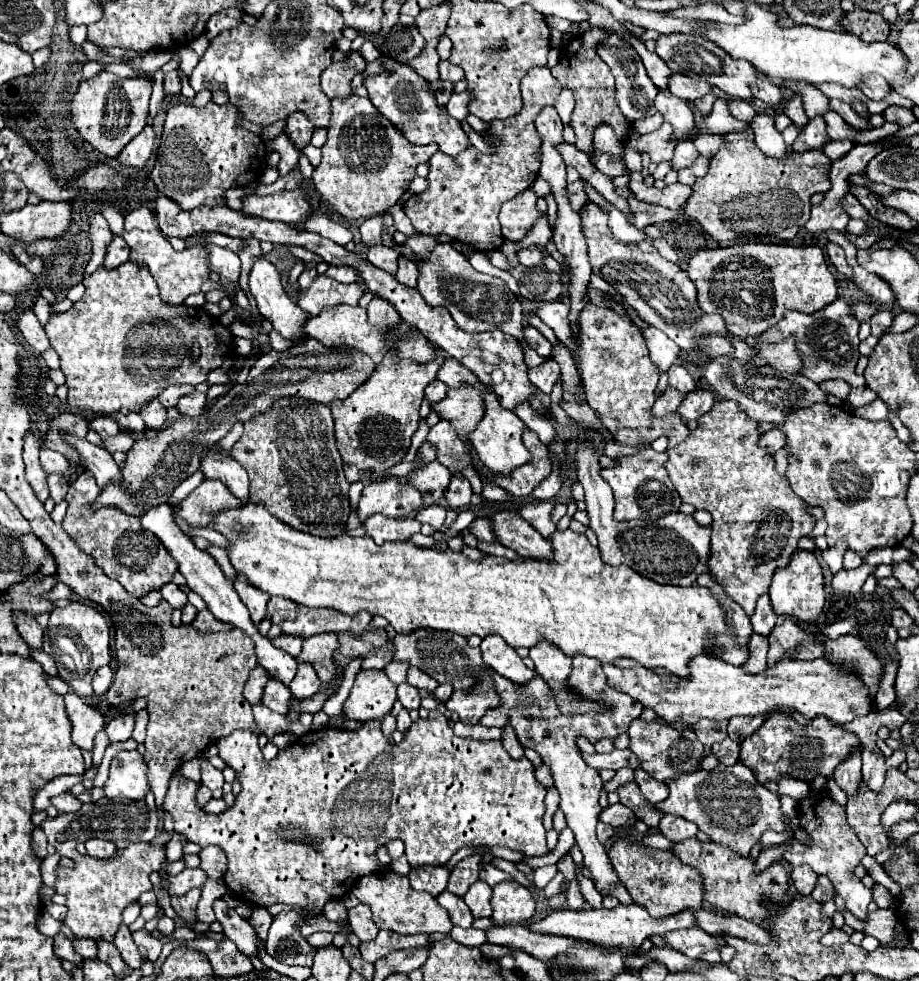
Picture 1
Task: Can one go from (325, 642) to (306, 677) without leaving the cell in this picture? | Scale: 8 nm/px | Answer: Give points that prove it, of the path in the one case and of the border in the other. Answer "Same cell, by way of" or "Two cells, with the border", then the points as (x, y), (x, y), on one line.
Two cells, with the border (299, 664), (309, 663), (316, 670), (316, 673), (318, 674), (320, 681), (324, 685)

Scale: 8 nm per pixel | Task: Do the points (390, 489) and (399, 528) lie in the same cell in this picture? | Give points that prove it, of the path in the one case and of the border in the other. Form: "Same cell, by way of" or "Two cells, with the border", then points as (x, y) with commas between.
Two cells, with the border (363, 522), (365, 520), (368, 520), (372, 515), (377, 514), (383, 515), (384, 517), (389, 517), (390, 519), (403, 519), (412, 517)

